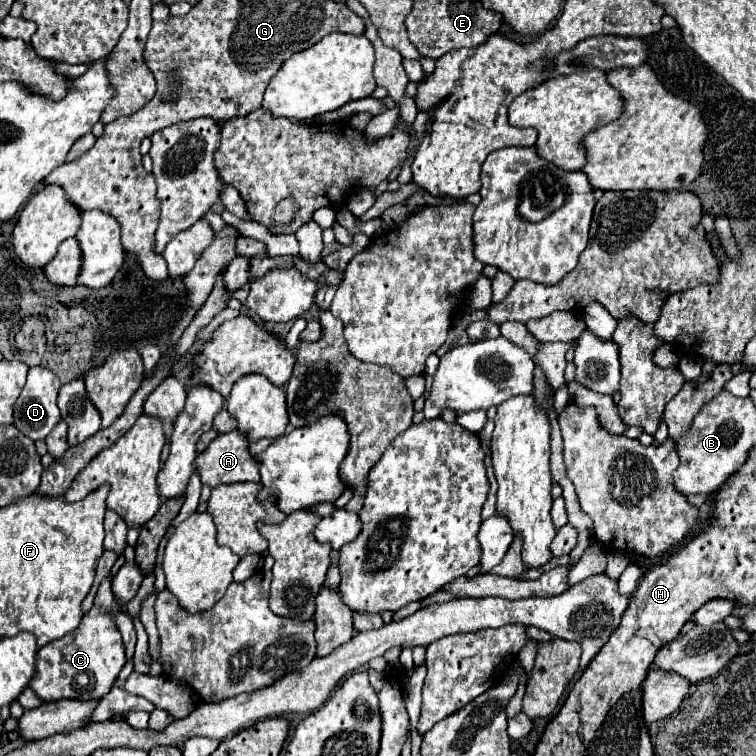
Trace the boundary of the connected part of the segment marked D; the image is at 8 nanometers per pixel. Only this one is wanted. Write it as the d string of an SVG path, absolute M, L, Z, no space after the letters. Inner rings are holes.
M41 365L29 367L27 383L13 405L13 423L33 441L45 439L59 421L59 387L61 383L53 371Z

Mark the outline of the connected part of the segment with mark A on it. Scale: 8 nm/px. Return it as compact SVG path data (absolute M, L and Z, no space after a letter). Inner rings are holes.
M239 431L219 435L209 451L203 451L195 467L201 473L201 481L209 487L221 483L239 483L239 481L259 481L259 461L249 451L247 435Z

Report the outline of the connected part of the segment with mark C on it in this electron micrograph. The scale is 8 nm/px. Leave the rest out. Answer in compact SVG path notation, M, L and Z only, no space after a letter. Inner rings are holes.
M107 575L95 595L93 607L83 615L81 625L73 635L57 639L41 647L35 655L35 675L29 687L41 701L59 701L59 699L101 699L113 687L119 671L125 665L125 649L121 633L113 615L123 613L121 601L111 589L113 577Z

